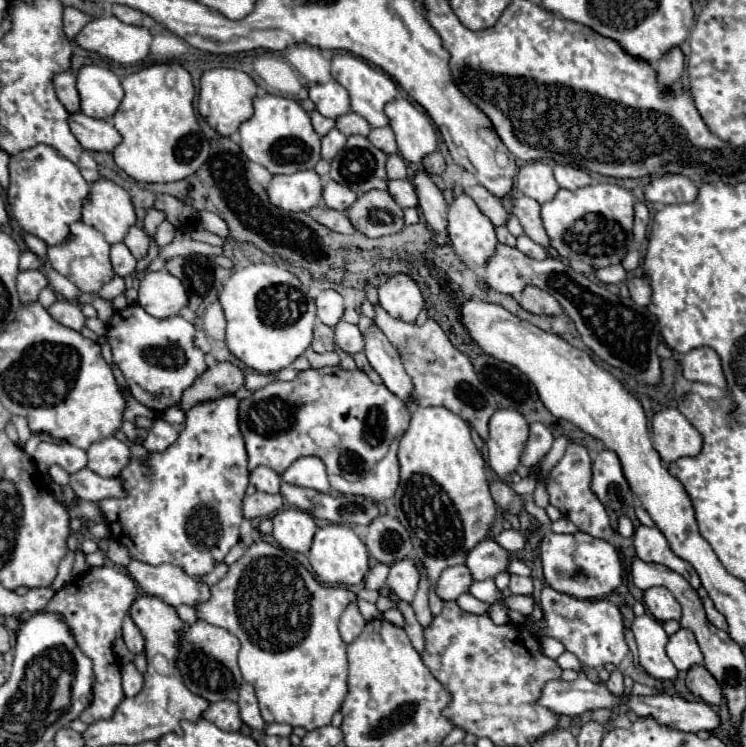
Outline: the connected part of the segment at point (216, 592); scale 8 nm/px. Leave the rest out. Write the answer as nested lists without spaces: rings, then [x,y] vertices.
[[[262,540],[250,544],[244,556],[230,566],[226,578],[210,586],[210,590],[212,598],[196,606],[198,618],[228,630],[240,640],[240,672],[244,682],[254,686],[266,724],[280,722],[306,730],[328,726],[348,694],[346,644],[338,634],[338,620],[344,608],[356,602],[356,594],[346,588],[324,586],[290,552]]]

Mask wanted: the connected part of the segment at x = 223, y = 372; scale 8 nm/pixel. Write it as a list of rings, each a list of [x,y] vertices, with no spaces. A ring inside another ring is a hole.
[[[218,362],[214,368],[210,366],[204,376],[200,376],[190,388],[184,390],[180,408],[188,412],[192,406],[208,400],[216,400],[226,394],[236,394],[238,388],[244,386],[244,372],[230,364],[230,362]]]

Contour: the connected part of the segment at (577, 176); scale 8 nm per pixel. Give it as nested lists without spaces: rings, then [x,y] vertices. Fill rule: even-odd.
[[[556,164],[554,166],[554,178],[556,178],[558,186],[566,188],[566,190],[578,190],[578,188],[590,184],[590,176],[584,170],[574,168],[574,166]]]

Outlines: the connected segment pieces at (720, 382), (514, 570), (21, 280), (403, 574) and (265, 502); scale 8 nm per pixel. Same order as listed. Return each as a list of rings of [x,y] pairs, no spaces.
[[[708,346],[694,348],[688,354],[684,354],[682,372],[684,372],[686,380],[704,382],[704,384],[712,384],[712,386],[718,386],[718,388],[726,388],[726,380],[724,380],[724,374],[722,374],[720,358]]]
[[[516,556],[510,558],[508,570],[510,570],[510,574],[518,574],[518,576],[532,576],[530,566],[526,566],[526,564],[524,564],[520,558],[516,558]]]
[[[22,270],[16,278],[16,288],[18,288],[22,304],[36,302],[40,290],[46,286],[48,286],[48,280],[44,278],[40,270]]]
[[[398,560],[396,564],[390,566],[390,574],[386,578],[384,588],[390,590],[392,594],[396,594],[400,600],[404,602],[412,602],[418,584],[422,578],[422,570],[418,566],[418,560]]]
[[[256,492],[252,496],[244,496],[242,500],[242,512],[244,518],[268,518],[274,516],[284,506],[280,494],[264,494]]]

